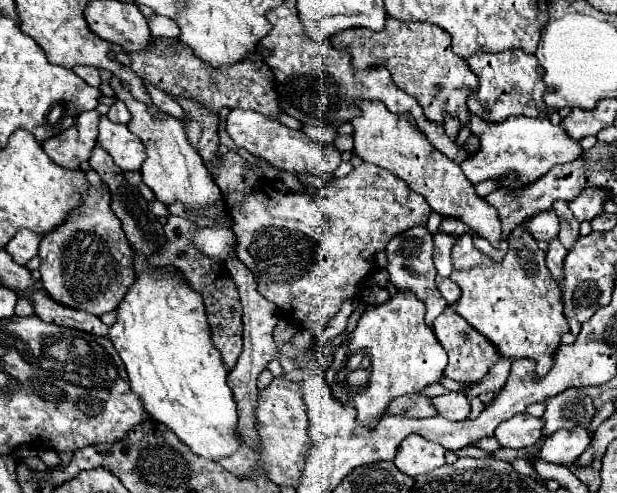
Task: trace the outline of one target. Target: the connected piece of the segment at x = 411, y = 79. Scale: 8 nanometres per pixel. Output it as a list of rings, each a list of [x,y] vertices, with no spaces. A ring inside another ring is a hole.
[[[392,16],[386,18],[386,28],[382,32],[366,32],[366,28],[348,28],[346,32],[338,32],[338,36],[332,36],[330,42],[336,48],[348,48],[352,52],[352,64],[354,68],[370,68],[370,66],[386,66],[394,84],[412,94],[418,104],[424,108],[424,114],[430,122],[444,122],[444,116],[456,116],[462,124],[468,124],[468,106],[466,100],[470,92],[478,86],[478,80],[474,72],[470,72],[470,66],[466,60],[460,56],[454,56],[452,44],[450,44],[450,34],[444,28],[438,28],[436,24],[426,24],[426,22],[400,22],[392,20]]]

